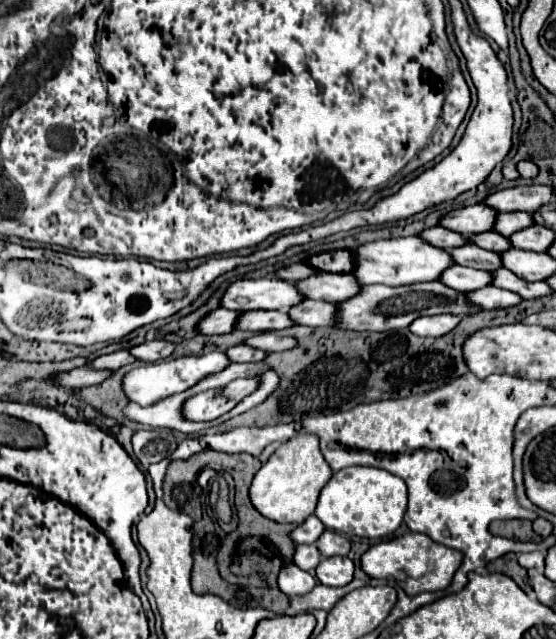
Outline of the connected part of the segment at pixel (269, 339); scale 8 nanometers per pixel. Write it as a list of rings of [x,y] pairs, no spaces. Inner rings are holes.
[[[267,332],[267,334],[257,334],[249,340],[245,340],[245,344],[261,348],[265,352],[281,352],[281,350],[293,350],[297,348],[297,340],[295,338],[287,338],[281,336],[277,332]]]

